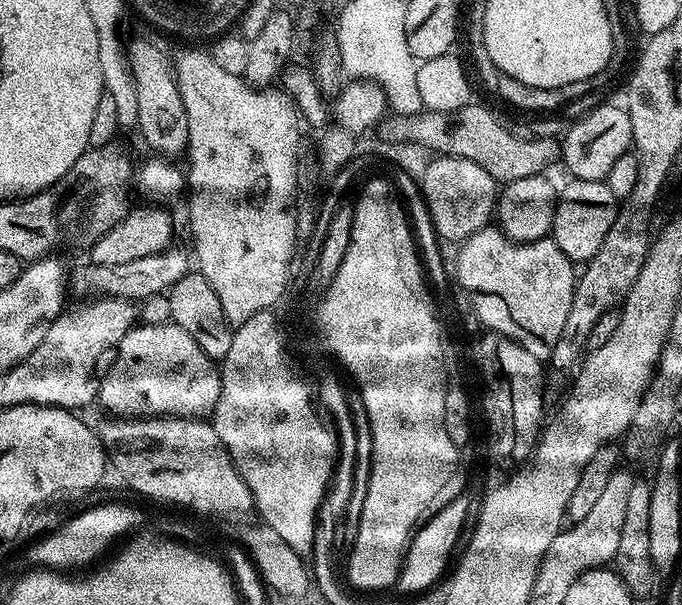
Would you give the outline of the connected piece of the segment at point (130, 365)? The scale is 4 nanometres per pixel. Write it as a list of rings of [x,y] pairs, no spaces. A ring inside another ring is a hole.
[[[171,322],[165,324],[137,323],[122,338],[122,342],[116,345],[114,355],[111,357],[112,365],[104,376],[104,381],[98,384],[98,400],[109,408],[109,413],[117,417],[207,417],[218,402],[220,393],[220,369],[217,361],[212,360],[182,330],[182,326]]]

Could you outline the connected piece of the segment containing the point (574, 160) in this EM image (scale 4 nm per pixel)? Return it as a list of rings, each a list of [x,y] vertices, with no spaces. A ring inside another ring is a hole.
[[[600,104],[588,112],[565,136],[562,136],[562,164],[568,167],[568,176],[578,180],[607,181],[614,162],[632,148],[632,127],[627,107]]]

